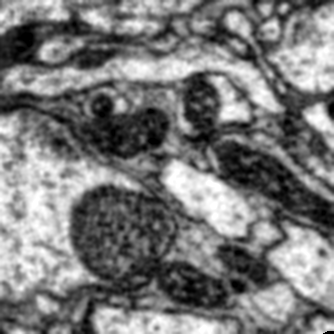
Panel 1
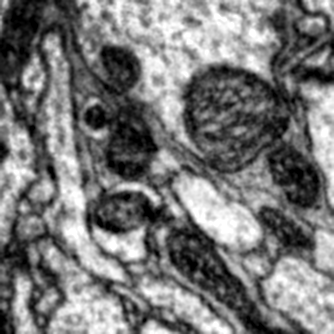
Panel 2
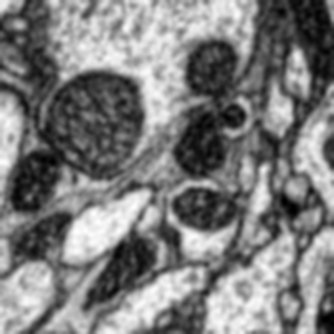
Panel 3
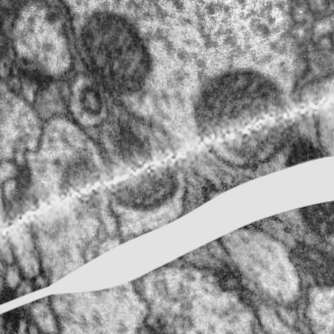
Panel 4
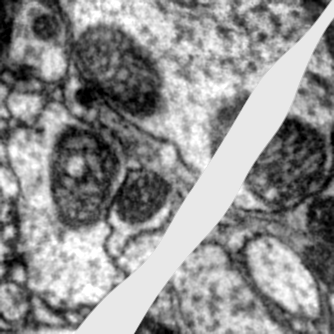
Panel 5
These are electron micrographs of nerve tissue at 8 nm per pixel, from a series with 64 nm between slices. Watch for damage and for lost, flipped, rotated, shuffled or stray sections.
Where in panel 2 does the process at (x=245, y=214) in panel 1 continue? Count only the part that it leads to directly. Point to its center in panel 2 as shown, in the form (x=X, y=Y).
(x=231, y=225)

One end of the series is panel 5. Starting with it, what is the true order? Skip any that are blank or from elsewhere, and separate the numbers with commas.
5, 4, 3, 2, 1

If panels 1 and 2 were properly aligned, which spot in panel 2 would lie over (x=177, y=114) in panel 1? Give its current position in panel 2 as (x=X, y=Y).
(x=118, y=189)

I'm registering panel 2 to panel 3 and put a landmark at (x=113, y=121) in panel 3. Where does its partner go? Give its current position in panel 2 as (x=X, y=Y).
(x=220, y=121)

